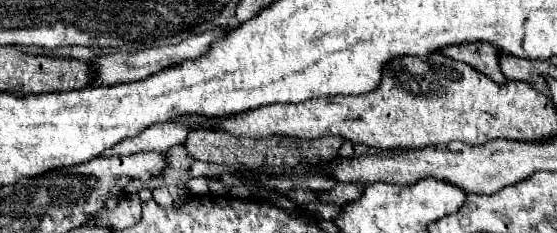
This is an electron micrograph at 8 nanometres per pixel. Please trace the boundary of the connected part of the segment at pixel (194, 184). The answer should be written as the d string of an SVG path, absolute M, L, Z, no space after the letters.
M205 177L190 178L187 181L187 187L193 194L206 194L208 191L208 183Z

